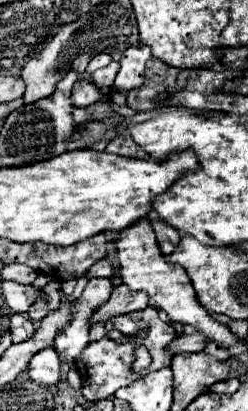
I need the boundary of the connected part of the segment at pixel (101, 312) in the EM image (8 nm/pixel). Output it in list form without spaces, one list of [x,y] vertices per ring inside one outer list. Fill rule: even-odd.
[[[119,285],[111,291],[111,297],[107,303],[103,303],[103,307],[97,307],[95,313],[91,315],[89,323],[105,323],[109,321],[111,317],[117,317],[117,315],[125,315],[125,313],[131,313],[131,311],[139,311],[139,309],[145,309],[149,305],[149,299],[145,293],[137,293],[137,291],[131,291],[127,285]]]

